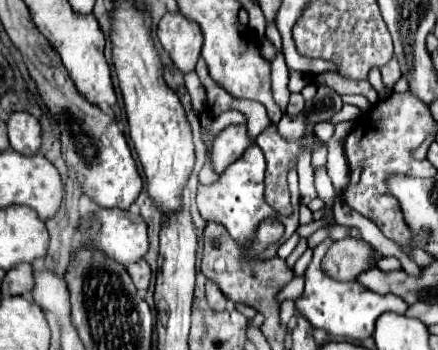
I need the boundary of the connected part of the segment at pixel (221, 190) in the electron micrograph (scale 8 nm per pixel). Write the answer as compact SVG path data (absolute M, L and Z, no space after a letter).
M251 145L241 159L237 159L235 163L231 163L225 173L219 177L217 183L205 187L199 185L199 193L197 193L197 205L199 205L199 213L203 219L207 221L219 221L221 225L225 225L225 229L229 231L229 235L235 239L235 243L241 247L243 257L245 259L257 259L257 261L267 261L273 259L277 255L277 249L283 245L283 239L265 247L257 257L251 257L251 245L255 241L257 235L257 225L267 219L267 217L277 217L279 221L283 221L285 225L285 237L289 239L295 229L299 227L299 185L297 185L297 173L289 171L289 191L291 191L291 201L293 201L293 215L291 217L281 217L277 215L263 199L263 173L265 173L265 157L263 151L259 149L259 145Z

